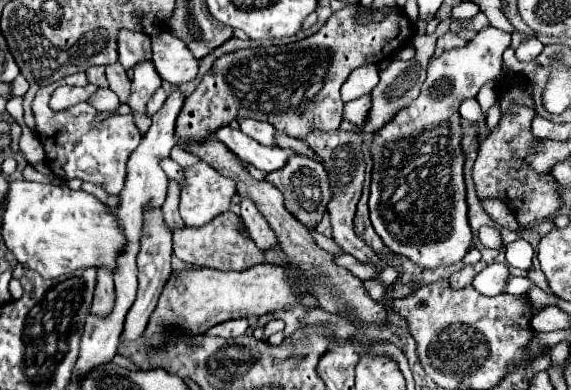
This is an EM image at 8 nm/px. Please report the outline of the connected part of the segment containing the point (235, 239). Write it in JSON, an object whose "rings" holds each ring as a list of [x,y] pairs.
{"rings":[[[223,213],[219,217],[215,217],[211,223],[203,225],[203,229],[177,229],[173,231],[173,253],[193,265],[193,267],[215,267],[215,269],[223,269],[223,271],[241,271],[247,267],[253,267],[257,263],[263,263],[265,259],[265,251],[259,249],[255,245],[255,241],[249,235],[241,233],[241,217],[237,217],[235,213]]]}

